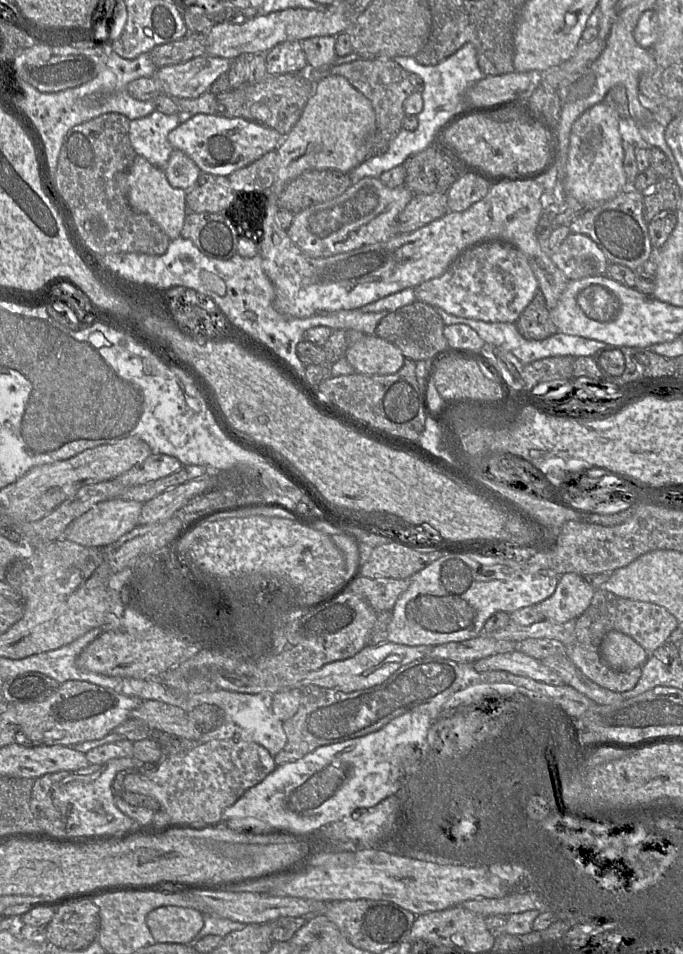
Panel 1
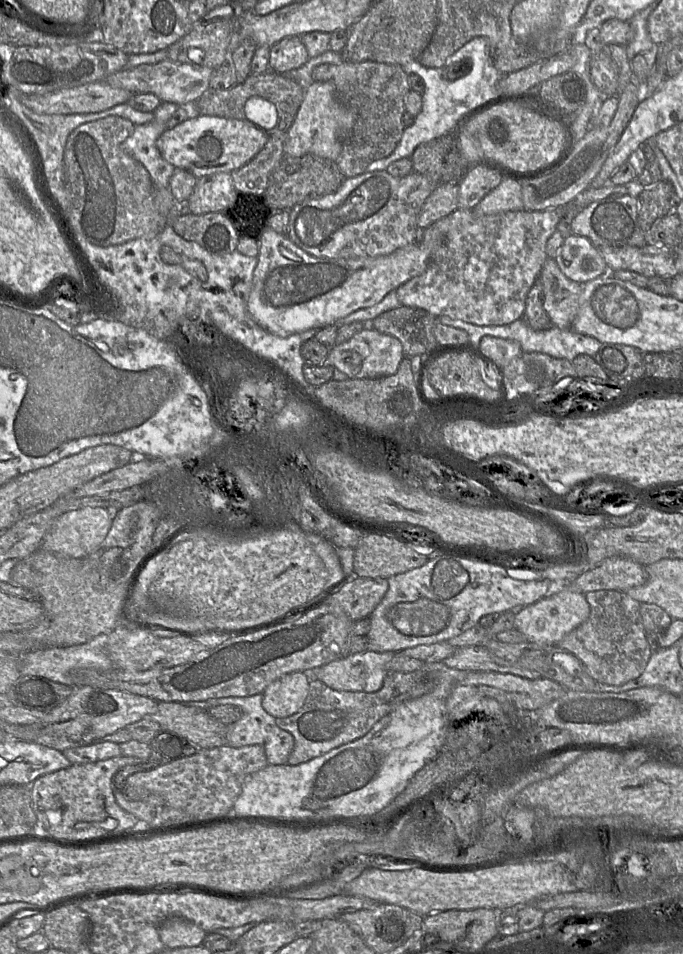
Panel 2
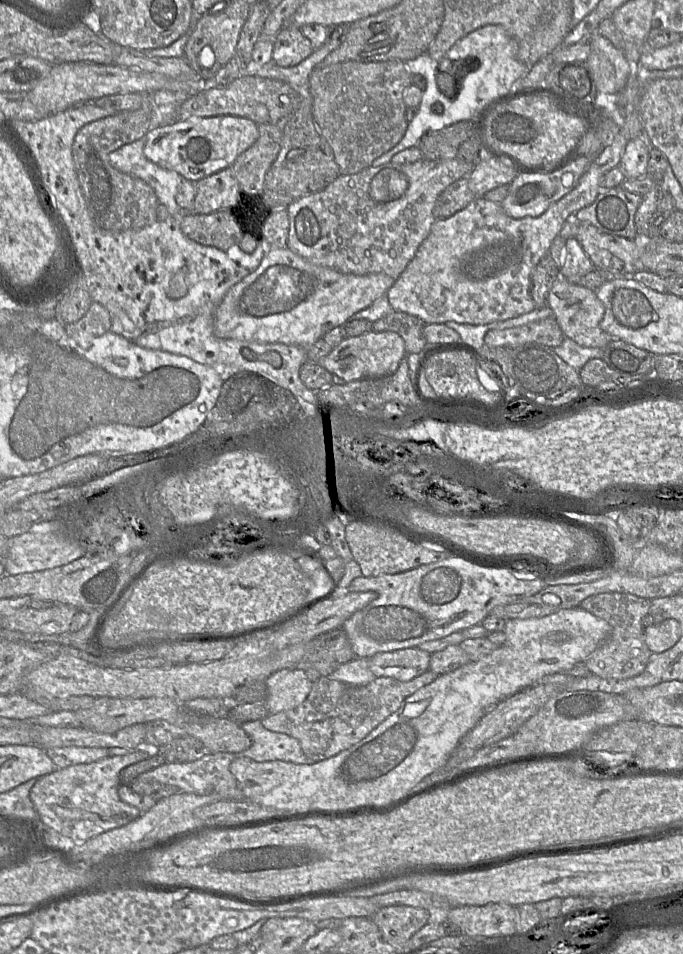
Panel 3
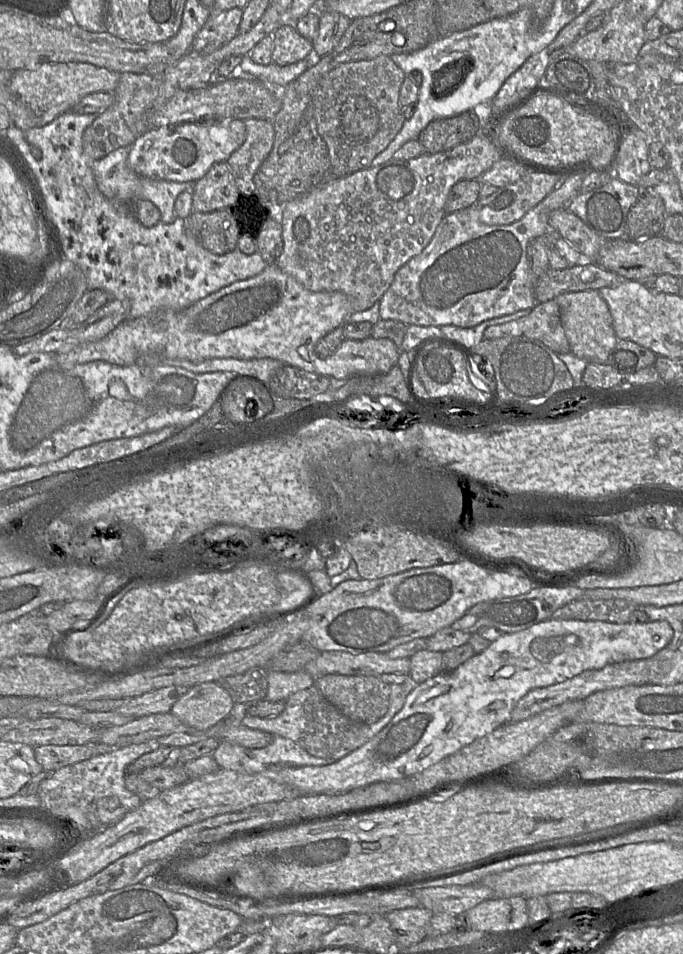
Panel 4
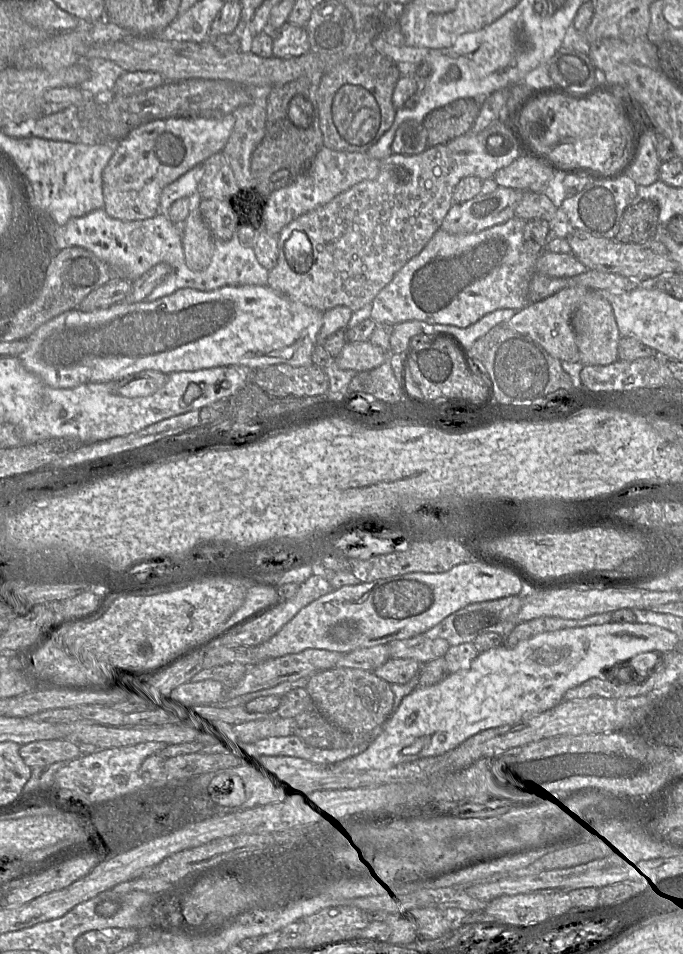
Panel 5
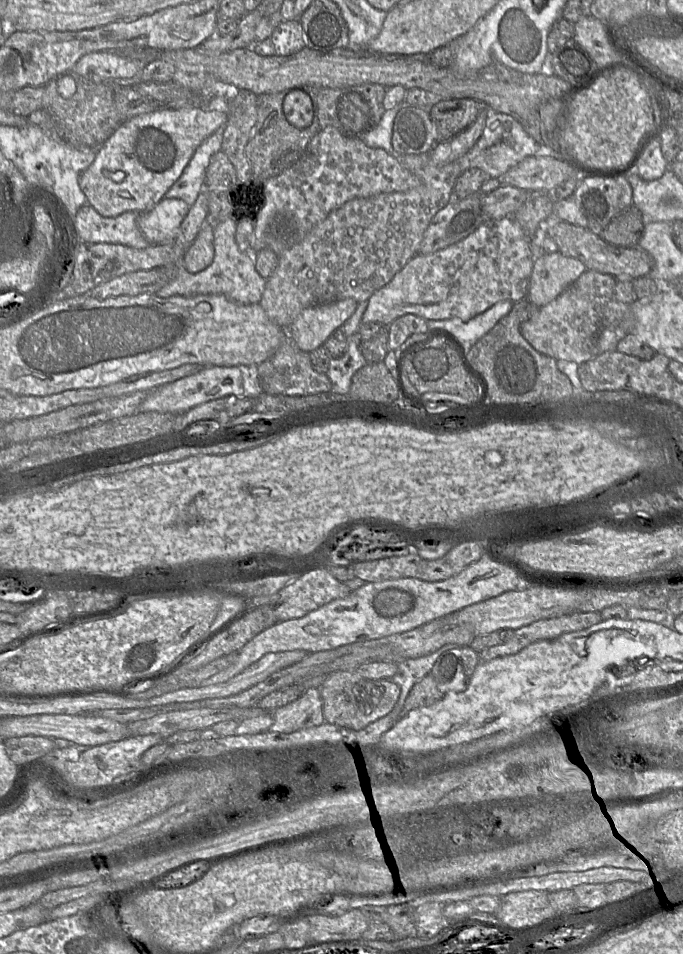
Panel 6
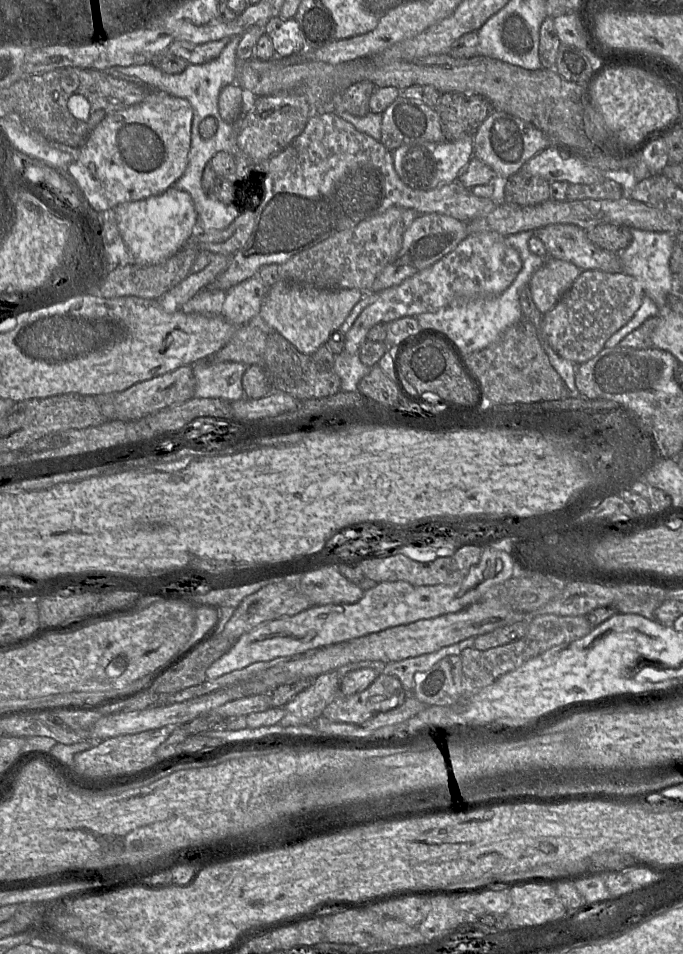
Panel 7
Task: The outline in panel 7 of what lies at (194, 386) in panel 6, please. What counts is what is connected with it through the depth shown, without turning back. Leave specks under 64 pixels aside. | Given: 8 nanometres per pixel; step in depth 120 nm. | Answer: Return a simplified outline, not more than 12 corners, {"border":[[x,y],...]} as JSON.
{"border":[[201,360],[191,366],[195,398],[244,397],[251,365]]}

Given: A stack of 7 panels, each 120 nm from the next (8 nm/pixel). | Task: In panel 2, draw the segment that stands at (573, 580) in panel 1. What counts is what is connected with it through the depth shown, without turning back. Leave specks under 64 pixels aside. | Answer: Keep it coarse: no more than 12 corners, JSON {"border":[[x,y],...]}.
{"border":[[564,588],[515,611],[514,628],[558,644],[590,615],[585,594]]}

